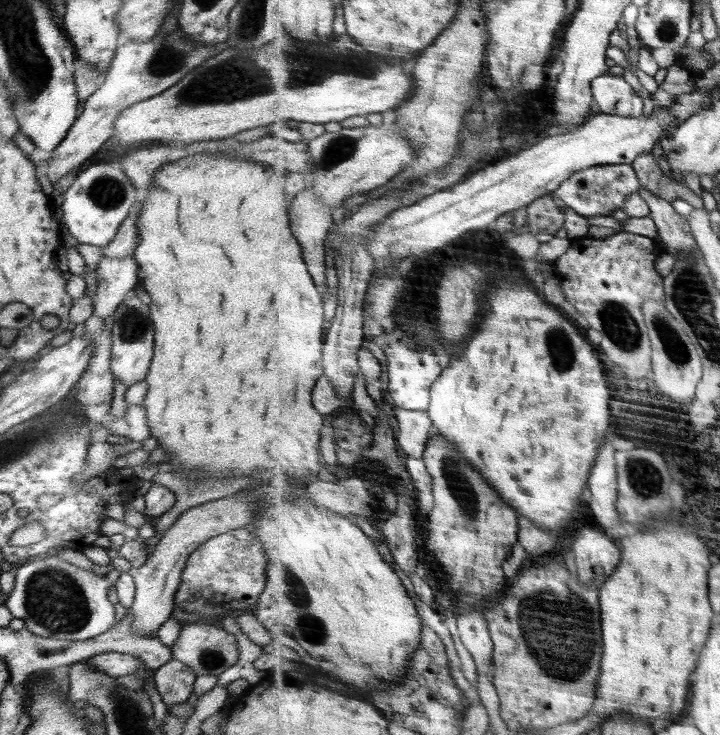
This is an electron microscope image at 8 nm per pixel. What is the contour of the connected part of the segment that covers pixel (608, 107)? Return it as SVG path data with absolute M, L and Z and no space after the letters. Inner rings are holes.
M605 73L599 76L593 90L602 113L629 117L641 117L644 114L644 98L622 75Z

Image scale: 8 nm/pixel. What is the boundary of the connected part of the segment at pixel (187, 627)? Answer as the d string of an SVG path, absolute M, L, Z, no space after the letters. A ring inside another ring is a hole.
M189 621L182 623L180 637L170 648L173 658L187 664L197 675L219 676L235 664L239 657L236 637L228 631L227 627Z

